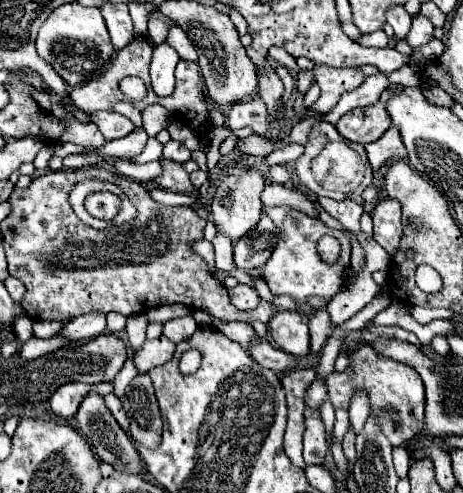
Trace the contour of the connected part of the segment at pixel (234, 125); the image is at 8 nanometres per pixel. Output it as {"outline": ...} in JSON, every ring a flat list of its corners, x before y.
{"outline":[[256,94,246,100,246,102,240,102,238,108,230,108,230,114,228,114,228,128,232,132,240,130,242,126,252,126,256,134,260,136,266,136,268,130,272,128,270,122,268,122,268,112,266,112,266,104,260,100,262,96]]}

